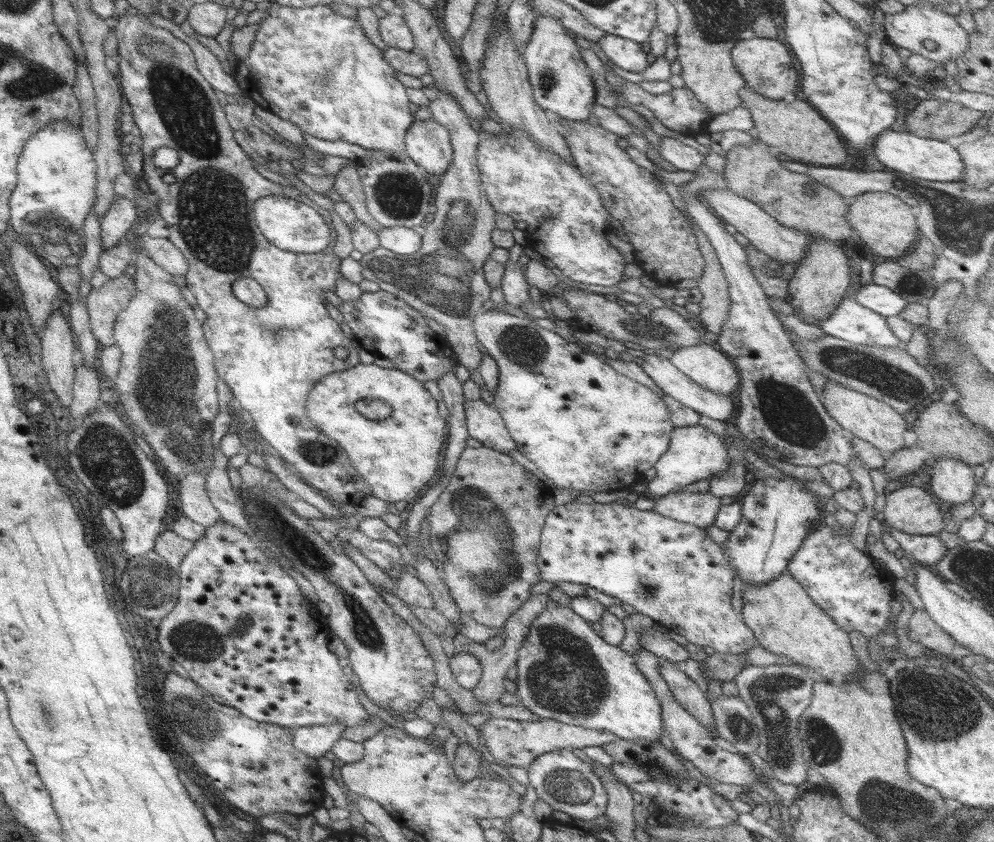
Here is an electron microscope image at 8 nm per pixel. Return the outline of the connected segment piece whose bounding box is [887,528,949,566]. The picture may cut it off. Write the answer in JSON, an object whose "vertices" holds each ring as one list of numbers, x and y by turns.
{"vertices":[[888,528,887,532,890,532,894,540,898,541,908,558,923,566,938,564,949,549,937,535,916,536,904,534,893,528]]}

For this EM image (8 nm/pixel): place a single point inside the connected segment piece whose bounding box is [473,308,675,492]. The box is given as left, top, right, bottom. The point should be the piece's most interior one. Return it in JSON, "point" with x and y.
{"point":[586,427]}

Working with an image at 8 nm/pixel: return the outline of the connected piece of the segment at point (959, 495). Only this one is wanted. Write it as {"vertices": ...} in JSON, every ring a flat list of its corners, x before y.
{"vertices":[[943,458,932,461,931,494,942,507,949,508,973,499,977,478,971,466,961,460]]}

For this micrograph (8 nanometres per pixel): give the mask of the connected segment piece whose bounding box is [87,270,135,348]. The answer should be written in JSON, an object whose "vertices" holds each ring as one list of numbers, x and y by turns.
{"vertices":[[131,270,110,279,102,288,93,288,87,297,89,323,100,347,114,345,116,317,128,306,135,294]]}

